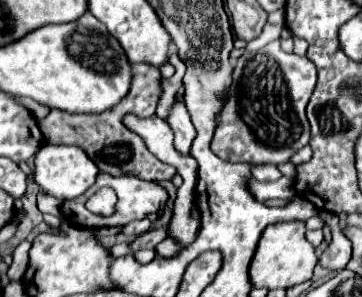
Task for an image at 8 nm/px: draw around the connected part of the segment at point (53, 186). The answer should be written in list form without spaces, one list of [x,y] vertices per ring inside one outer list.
[[[42,145],[40,151],[36,153],[36,169],[34,169],[34,181],[38,183],[38,187],[60,199],[60,201],[70,201],[78,195],[82,195],[94,181],[98,175],[98,167],[96,163],[84,153],[84,149],[80,147],[68,147],[68,145]]]

